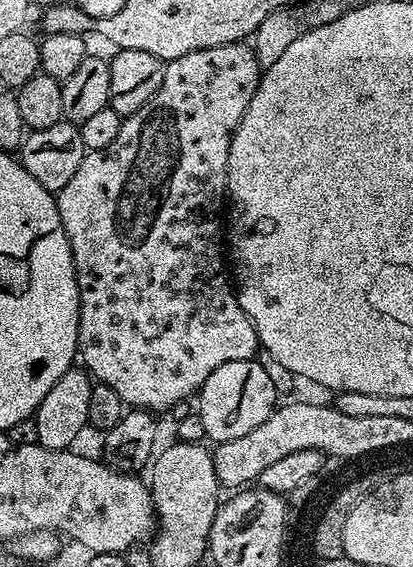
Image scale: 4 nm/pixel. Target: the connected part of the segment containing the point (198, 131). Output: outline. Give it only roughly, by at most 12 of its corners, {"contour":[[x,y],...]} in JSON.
{"contour":[[250,45],[174,58],[57,191],[79,353],[167,412],[252,360],[225,266]]}

